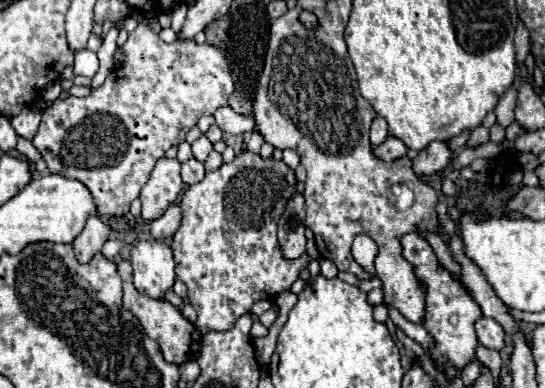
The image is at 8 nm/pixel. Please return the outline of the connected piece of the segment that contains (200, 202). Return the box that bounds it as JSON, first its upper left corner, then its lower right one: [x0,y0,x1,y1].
[171,150,309,334]

